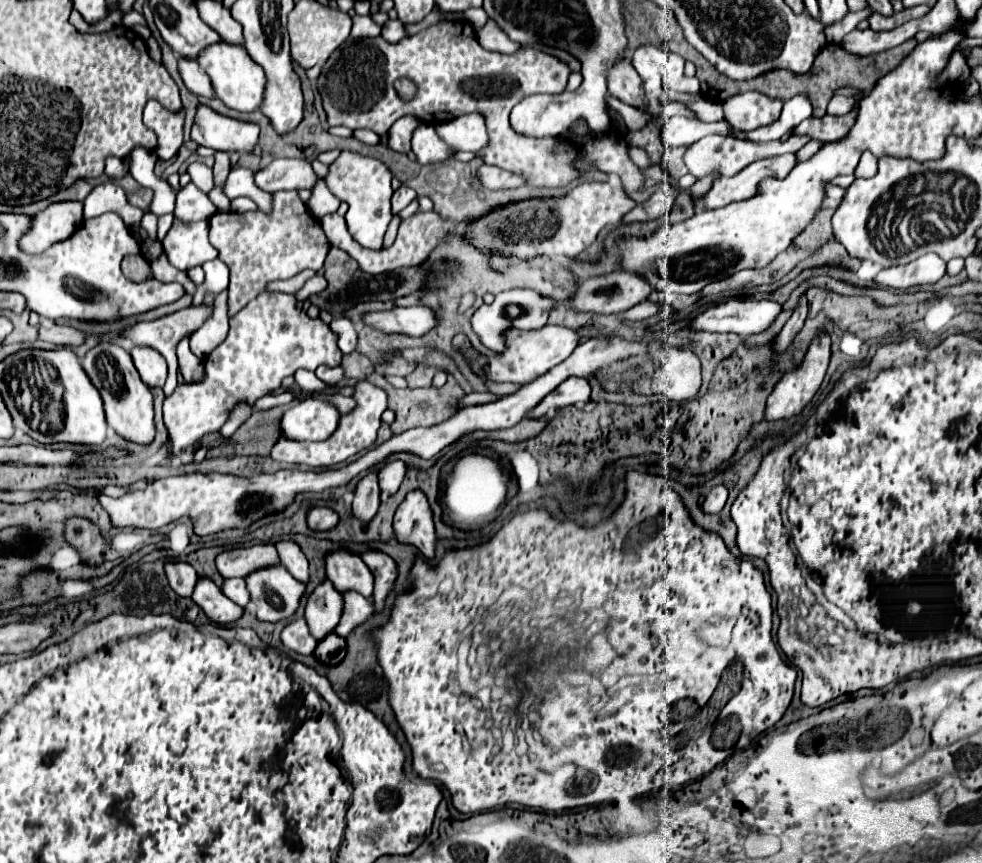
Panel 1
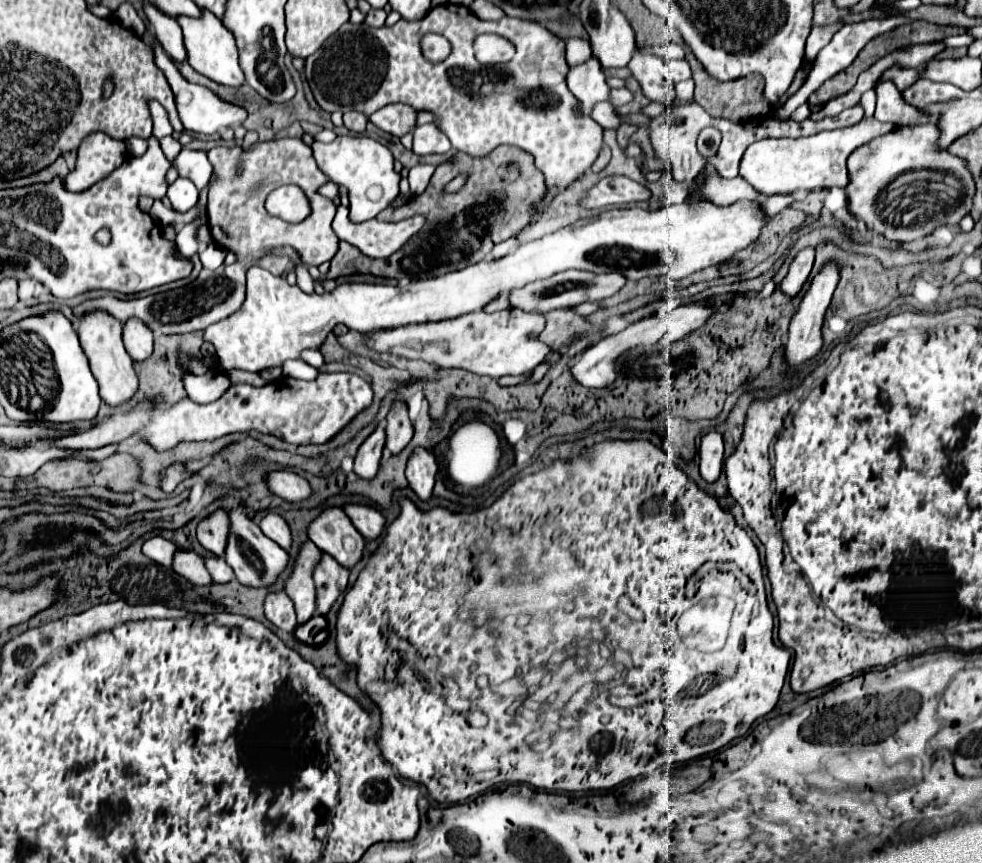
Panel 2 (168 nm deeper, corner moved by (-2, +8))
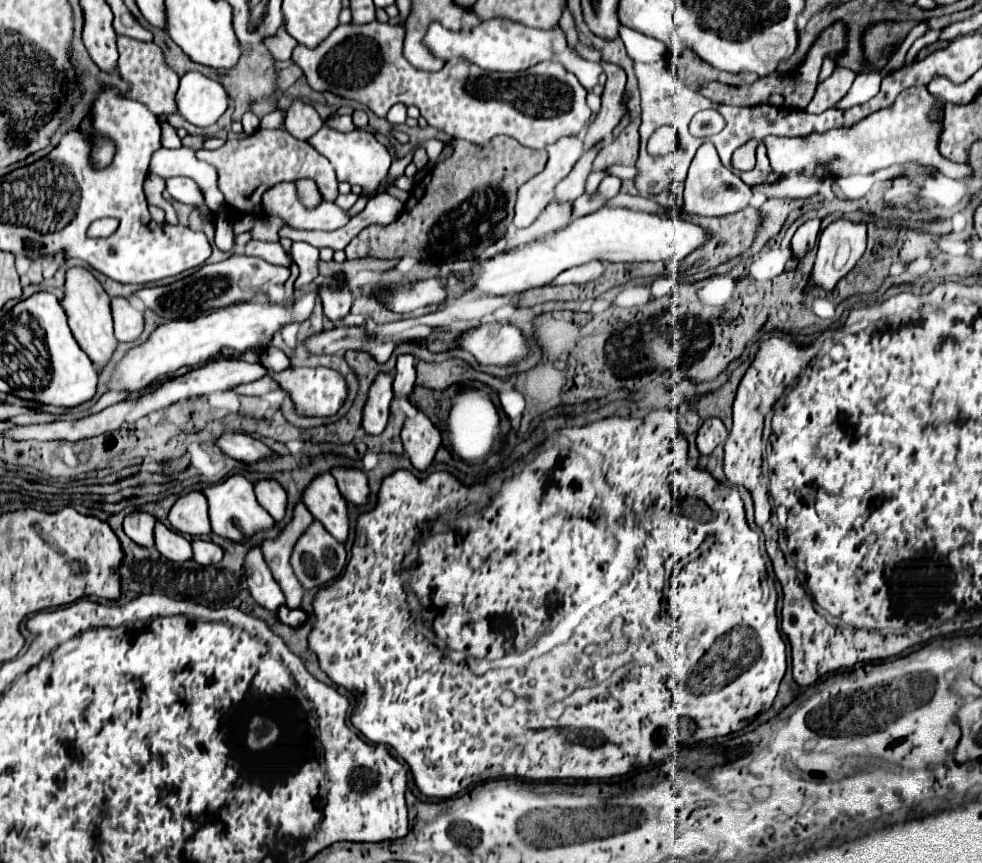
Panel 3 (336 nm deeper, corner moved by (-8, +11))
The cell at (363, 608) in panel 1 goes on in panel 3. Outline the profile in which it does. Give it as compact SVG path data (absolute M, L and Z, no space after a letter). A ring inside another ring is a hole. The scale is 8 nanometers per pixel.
M314 521L294 547L292 567L304 589L320 589L342 577L346 569L346 549Z

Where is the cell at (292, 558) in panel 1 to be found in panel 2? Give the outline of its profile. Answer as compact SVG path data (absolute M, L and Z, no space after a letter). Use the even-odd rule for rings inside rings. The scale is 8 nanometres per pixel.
M276 512L264 514L264 516L260 518L260 530L262 530L268 538L272 538L278 546L282 546L284 550L290 548L290 544L292 544L290 528L288 528L286 520L284 520L280 514L276 514Z

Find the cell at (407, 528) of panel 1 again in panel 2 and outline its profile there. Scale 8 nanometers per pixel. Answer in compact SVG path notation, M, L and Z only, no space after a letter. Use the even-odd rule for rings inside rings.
M418 446L414 448L408 466L406 466L406 478L410 488L416 492L416 496L420 500L428 500L432 494L432 486L434 486L434 476L436 476L436 458L430 450Z

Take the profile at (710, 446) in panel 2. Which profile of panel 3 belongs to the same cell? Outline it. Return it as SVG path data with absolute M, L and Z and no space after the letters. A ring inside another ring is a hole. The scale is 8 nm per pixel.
M716 417L706 419L698 431L698 439L696 439L698 451L702 455L710 455L716 449L716 445L726 441L726 437L728 437L728 431L720 419L716 419Z

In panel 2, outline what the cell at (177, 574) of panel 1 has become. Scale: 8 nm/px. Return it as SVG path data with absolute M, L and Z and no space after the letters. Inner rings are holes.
M152 536L152 538L144 540L144 544L142 544L142 554L162 566L172 564L174 552L176 552L176 544L172 544L170 540L166 540L162 536Z

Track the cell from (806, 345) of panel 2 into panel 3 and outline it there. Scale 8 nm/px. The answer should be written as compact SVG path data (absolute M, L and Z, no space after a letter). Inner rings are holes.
M844 219L830 223L820 233L818 255L816 255L816 263L814 263L810 281L806 285L806 293L810 293L816 287L820 287L824 291L836 289L838 281L844 279L854 269L854 265L862 259L864 251L866 251L866 225L864 223L850 223L850 221L844 221Z

